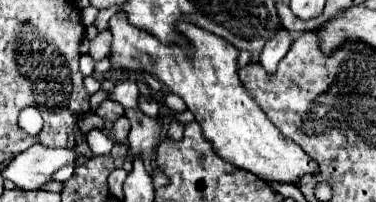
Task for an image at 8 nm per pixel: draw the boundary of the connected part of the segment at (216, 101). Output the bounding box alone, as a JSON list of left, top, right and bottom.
[108,16,316,184]

